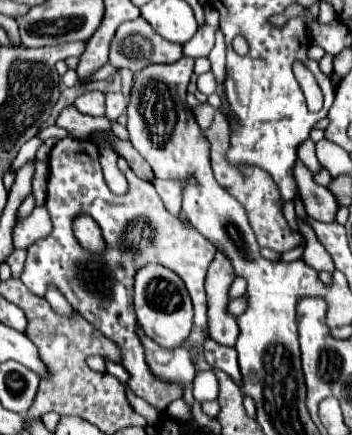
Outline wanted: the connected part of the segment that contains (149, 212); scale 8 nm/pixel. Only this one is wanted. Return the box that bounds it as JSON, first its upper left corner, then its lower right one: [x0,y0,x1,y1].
[22,140,216,412]

